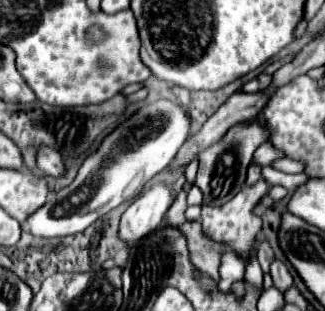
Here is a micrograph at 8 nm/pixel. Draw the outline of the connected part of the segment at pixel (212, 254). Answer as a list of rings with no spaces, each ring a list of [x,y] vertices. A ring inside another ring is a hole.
[[[183,223],[179,225],[179,231],[183,231],[183,235],[187,237],[187,247],[189,247],[189,259],[191,263],[205,271],[207,275],[211,275],[215,281],[221,281],[219,275],[219,265],[221,265],[221,253],[225,253],[227,249],[207,237],[203,237],[201,233],[201,223]]]

